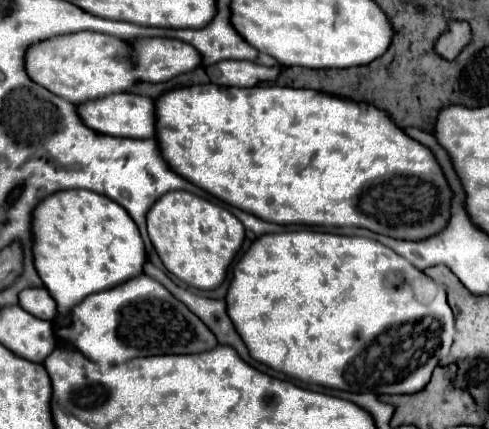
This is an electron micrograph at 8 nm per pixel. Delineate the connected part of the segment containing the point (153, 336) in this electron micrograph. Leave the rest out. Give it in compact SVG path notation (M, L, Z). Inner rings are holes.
M147 274L135 276L117 288L87 296L69 310L67 324L65 314L57 314L53 330L59 340L71 342L97 364L119 364L137 356L155 354L197 354L217 346L213 332L165 286Z

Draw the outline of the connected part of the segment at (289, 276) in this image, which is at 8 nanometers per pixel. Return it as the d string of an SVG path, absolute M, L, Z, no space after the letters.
M299 230L299 232L281 232L281 234L263 234L259 236L249 250L241 256L241 260L233 268L233 278L227 290L227 312L233 320L239 336L243 332L243 342L251 354L253 360L267 364L269 368L277 372L285 372L291 378L319 384L325 388L337 388L337 390L349 390L349 392L371 392L371 394L413 394L427 386L433 368L439 364L443 356L449 354L449 348L453 344L453 312L447 304L445 290L439 288L437 296L429 304L421 304L413 294L413 280L421 278L419 270L409 264L399 254L391 252L387 246L377 244L369 238L357 238L357 236L337 236L337 234L325 234L325 232L311 232L311 230Z

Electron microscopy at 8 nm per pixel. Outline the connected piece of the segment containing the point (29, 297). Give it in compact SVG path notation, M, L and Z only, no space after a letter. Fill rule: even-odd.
M27 288L19 292L19 306L41 320L53 320L57 304L45 288Z

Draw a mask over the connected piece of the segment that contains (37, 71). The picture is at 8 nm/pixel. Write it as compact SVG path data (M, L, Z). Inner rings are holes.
M99 32L53 36L49 40L31 44L29 52L25 52L25 72L29 72L29 78L73 104L85 102L89 98L125 92L137 82L131 70L133 60L127 42Z

